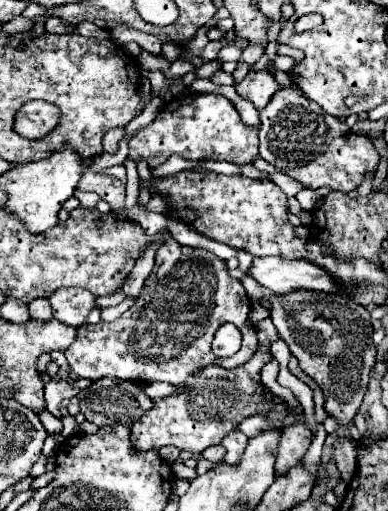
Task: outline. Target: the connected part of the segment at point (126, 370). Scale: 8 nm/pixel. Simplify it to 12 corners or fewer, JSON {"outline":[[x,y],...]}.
{"outline":[[168,238],[118,320],[78,328],[76,376],[186,382],[226,322],[256,352],[226,260]]}

